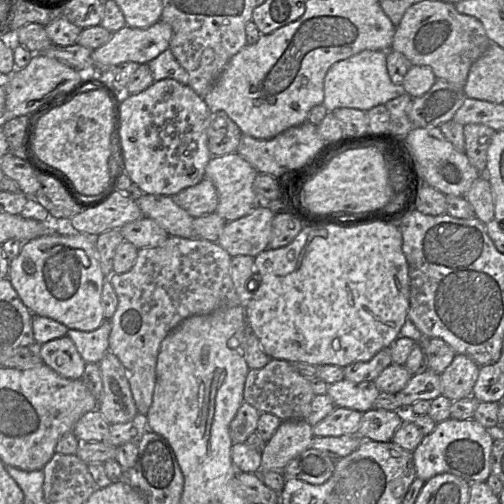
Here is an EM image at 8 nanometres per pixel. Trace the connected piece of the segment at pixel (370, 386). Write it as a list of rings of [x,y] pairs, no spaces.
[[[343,379],[330,384],[326,394],[336,407],[350,408],[363,414],[374,407],[380,391],[374,381],[353,382]]]

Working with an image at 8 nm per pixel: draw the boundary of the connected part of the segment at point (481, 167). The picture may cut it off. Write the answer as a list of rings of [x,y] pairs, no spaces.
[[[483,124],[464,125],[465,153],[480,175],[486,176],[487,151],[495,132]]]

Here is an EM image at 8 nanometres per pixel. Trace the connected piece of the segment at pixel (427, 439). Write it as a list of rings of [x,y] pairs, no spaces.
[[[448,419],[436,424],[435,429],[424,436],[418,447],[412,452],[416,477],[425,482],[442,474],[453,474],[468,483],[486,482],[491,474],[490,456],[494,440],[487,429],[474,419]]]

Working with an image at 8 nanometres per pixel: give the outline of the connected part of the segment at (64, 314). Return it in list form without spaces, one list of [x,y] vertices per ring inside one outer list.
[[[86,233],[52,234],[22,241],[20,253],[9,262],[7,279],[11,282],[24,305],[33,315],[51,318],[68,329],[93,331],[104,319],[101,294],[106,280],[97,259],[97,235]]]

